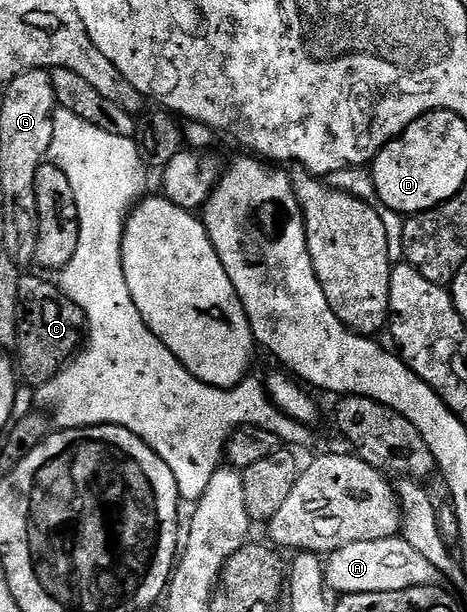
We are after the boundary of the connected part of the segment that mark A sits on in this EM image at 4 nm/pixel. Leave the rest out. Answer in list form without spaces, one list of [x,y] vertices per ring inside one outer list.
[[[405,538],[364,540],[360,544],[344,544],[325,559],[326,585],[335,595],[371,594],[372,592],[404,592],[417,586],[439,585],[440,575],[421,552],[416,552]]]

